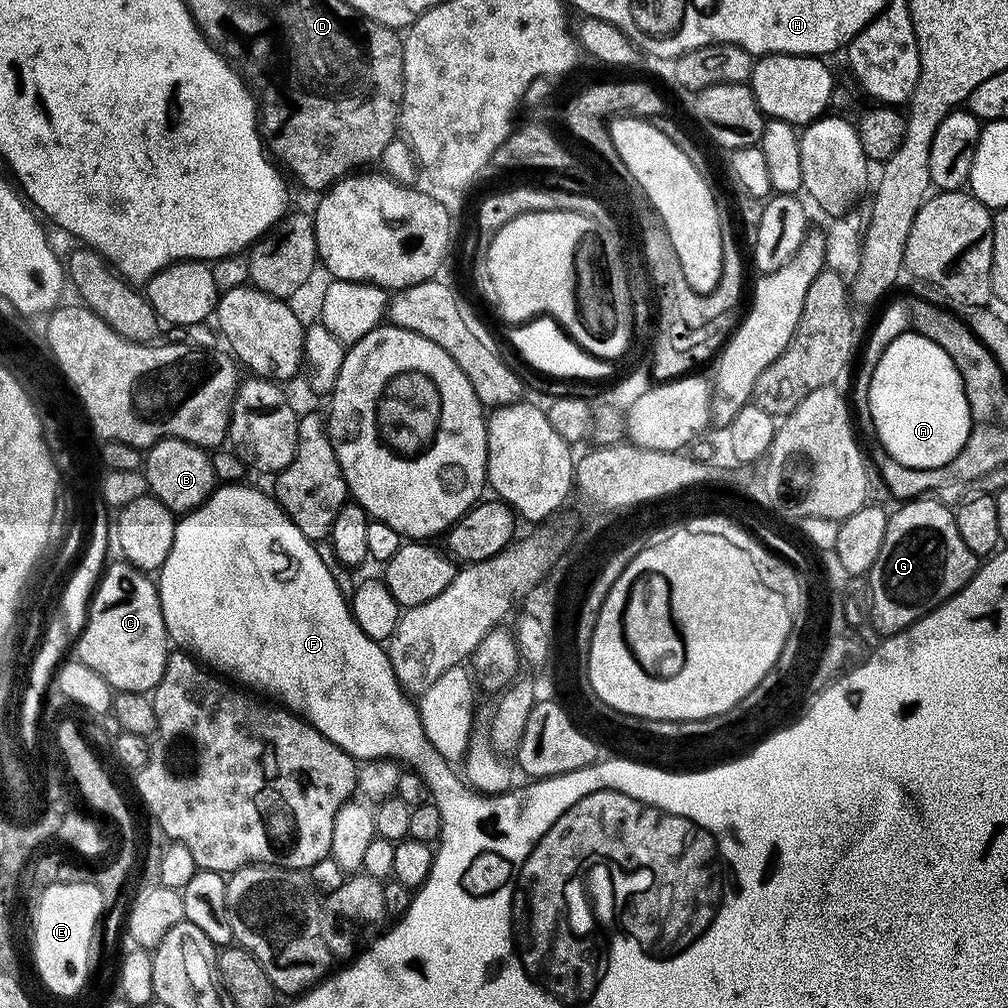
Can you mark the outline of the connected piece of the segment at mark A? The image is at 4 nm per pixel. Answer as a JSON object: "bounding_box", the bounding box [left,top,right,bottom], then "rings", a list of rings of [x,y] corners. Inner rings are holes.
{"bounding_box":[866,330,974,468],"rings":[[[907,330],[901,333],[900,336],[894,338],[888,346],[886,346],[885,352],[882,354],[881,360],[877,364],[877,368],[874,370],[874,374],[867,381],[866,387],[869,390],[869,396],[866,399],[866,405],[868,405],[868,412],[872,415],[872,428],[876,431],[876,436],[880,439],[880,444],[885,453],[888,456],[896,460],[902,466],[906,468],[939,468],[944,463],[950,462],[962,450],[964,443],[967,440],[967,436],[970,434],[974,421],[972,418],[971,410],[968,408],[968,399],[964,393],[964,383],[962,378],[958,374],[958,370],[954,366],[954,362],[950,358],[950,354],[946,354],[946,350],[942,350],[942,346],[938,346],[936,341],[921,336],[919,332],[915,330]]]}

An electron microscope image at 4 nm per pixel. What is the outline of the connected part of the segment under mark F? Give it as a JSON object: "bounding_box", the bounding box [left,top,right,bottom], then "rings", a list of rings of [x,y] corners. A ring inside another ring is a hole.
{"bounding_box":[158,482,470,832],"rings":[[[244,482],[225,483],[223,486],[217,487],[199,508],[179,517],[174,534],[174,546],[170,546],[170,554],[158,573],[160,605],[169,641],[181,649],[191,649],[209,669],[220,674],[229,672],[234,679],[241,680],[242,683],[249,684],[252,688],[261,688],[262,691],[277,696],[281,700],[277,701],[285,709],[291,710],[301,718],[306,717],[308,723],[313,724],[327,740],[334,742],[334,746],[338,746],[353,760],[365,762],[391,757],[401,765],[407,766],[428,785],[428,791],[436,804],[438,813],[438,832],[448,832],[448,800],[456,800],[456,792],[470,792],[469,785],[456,772],[452,772],[453,765],[449,761],[443,760],[438,754],[438,750],[434,750],[434,746],[430,746],[430,742],[424,739],[420,709],[410,699],[409,693],[401,688],[392,669],[392,663],[388,660],[385,645],[379,640],[371,640],[366,634],[362,634],[358,622],[354,622],[345,593],[344,596],[340,593],[340,588],[336,585],[331,570],[324,565],[323,558],[316,553],[317,545],[313,541],[307,540],[302,534],[302,530],[298,530],[298,526],[294,526],[294,522],[290,522],[290,518],[269,493],[267,496],[266,493],[259,492],[256,488],[247,488],[246,485],[247,483]],[[442,784],[456,784],[456,792],[440,794]]]}

